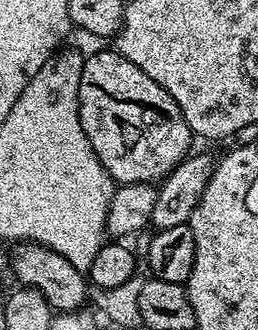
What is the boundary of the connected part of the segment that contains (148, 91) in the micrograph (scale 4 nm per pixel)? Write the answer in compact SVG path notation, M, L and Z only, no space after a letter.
M116 49L98 51L95 55L87 54L84 58L84 69L80 73L80 97L78 112L80 125L96 153L115 184L152 183L157 184L176 169L176 165L186 158L191 150L192 132L184 121L176 101L144 69L136 69L128 57Z

